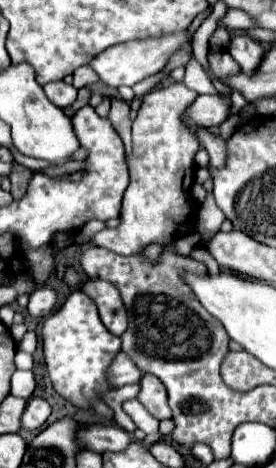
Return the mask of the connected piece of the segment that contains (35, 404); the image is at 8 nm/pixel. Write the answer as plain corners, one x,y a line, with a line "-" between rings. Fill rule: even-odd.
30,398
20,418
20,424
24,430
36,430
48,420
48,416
50,416
50,404
42,398

